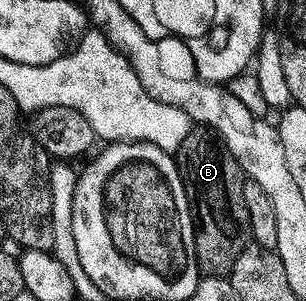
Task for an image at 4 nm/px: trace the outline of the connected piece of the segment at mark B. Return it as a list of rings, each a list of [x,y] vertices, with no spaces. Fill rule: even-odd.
[[[204,125],[190,126],[175,158],[187,193],[189,212],[193,215],[197,270],[205,277],[228,276],[239,253],[251,242],[247,205],[243,201],[246,176],[220,135]]]

